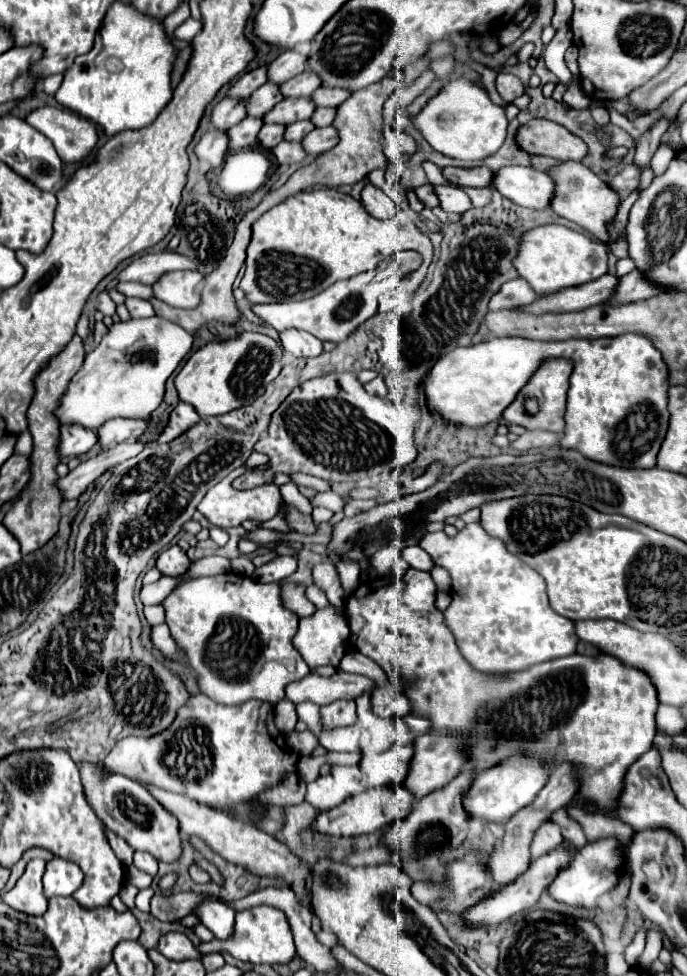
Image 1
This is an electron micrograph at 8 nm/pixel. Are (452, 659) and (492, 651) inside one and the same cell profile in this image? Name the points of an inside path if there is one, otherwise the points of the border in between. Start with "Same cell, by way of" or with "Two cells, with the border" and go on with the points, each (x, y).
Two cells, with the border (443, 612), (444, 624), (453, 634), (460, 654), (480, 672), (519, 672), (528, 670), (528, 668), (532, 668), (536, 664), (546, 662)

